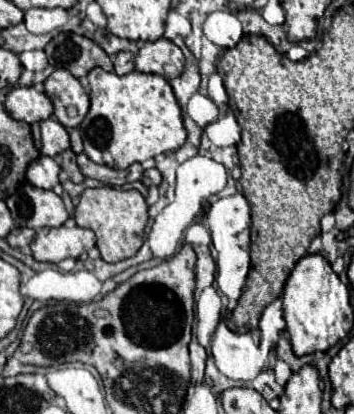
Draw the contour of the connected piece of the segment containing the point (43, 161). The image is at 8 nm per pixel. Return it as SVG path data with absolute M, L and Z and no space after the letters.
M46 155L34 159L26 171L28 183L40 189L52 189L58 183L58 175L60 175L60 165L56 163L56 159Z

